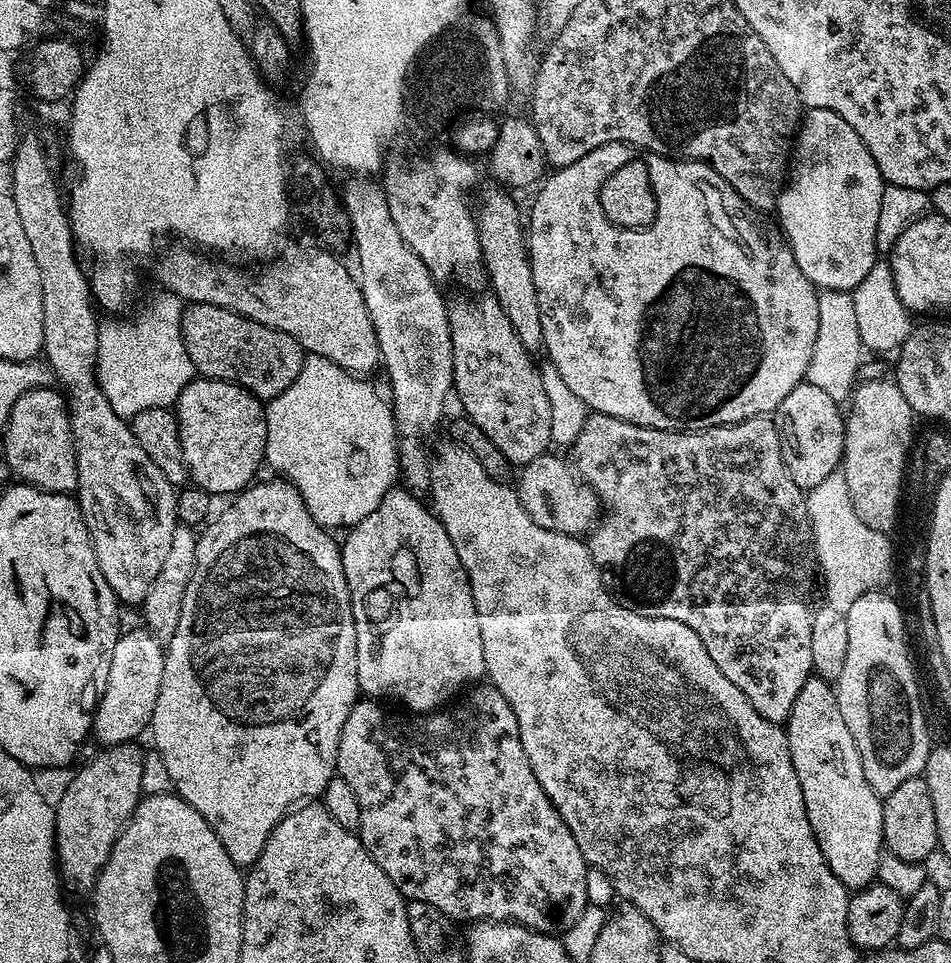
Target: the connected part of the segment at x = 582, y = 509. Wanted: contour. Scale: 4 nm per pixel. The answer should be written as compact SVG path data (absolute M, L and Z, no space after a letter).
M552 455L534 458L534 462L519 469L518 479L514 484L516 493L526 514L530 514L530 518L534 518L538 526L567 536L583 537L597 523L598 513L601 511L600 502L565 457L564 461L562 457Z

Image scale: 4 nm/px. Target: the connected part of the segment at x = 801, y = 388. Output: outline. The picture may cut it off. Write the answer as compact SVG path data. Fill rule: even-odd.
M805 382L794 386L794 390L782 398L774 413L774 423L786 470L790 470L790 478L794 478L798 487L807 490L818 486L818 482L826 482L826 478L841 467L845 419L841 405L813 384Z

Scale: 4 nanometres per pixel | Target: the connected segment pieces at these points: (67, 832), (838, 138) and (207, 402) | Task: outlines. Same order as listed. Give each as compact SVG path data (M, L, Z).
M135 743L131 744L113 744L100 750L100 753L89 762L85 768L80 768L72 776L72 781L64 788L64 793L60 796L60 801L55 801L54 811L56 813L56 862L58 871L62 877L63 883L68 884L76 892L87 893L95 888L98 874L106 866L106 862L110 858L110 850L114 846L114 842L120 837L120 832L127 826L129 818L134 814L134 810L140 805L144 787L142 786L142 766L144 765L144 752L141 749L136 749Z
M807 109L796 134L786 180L775 211L780 212L778 227L792 247L798 268L817 289L851 292L870 274L870 266L878 259L878 210L882 207L882 190L886 183L874 158L870 158L870 150L866 150L866 142L862 142L854 126L834 114L834 110Z
M193 378L176 399L174 411L180 427L182 454L188 467L188 475L195 487L206 490L213 497L219 498L227 492L239 494L257 479L256 471L265 463L264 447L266 446L265 405L242 386L225 380Z

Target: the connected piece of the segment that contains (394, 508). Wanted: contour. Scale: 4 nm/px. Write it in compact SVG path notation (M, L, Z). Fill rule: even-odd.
M392 487L384 495L382 502L375 510L366 514L366 518L362 518L362 522L352 525L350 531L345 535L349 536L342 540L340 557L346 574L348 593L352 599L354 630L356 631L358 686L361 693L365 697L375 698L380 702L393 700L394 703L401 704L401 706L396 706L412 714L431 714L445 707L449 702L455 701L469 686L483 681L486 673L484 670L484 651L482 650L482 626L478 626L478 610L474 606L474 594L468 581L468 572L458 558L458 550L454 550L454 542L450 542L450 534L446 534L442 522L436 519L433 509L425 501L424 505L420 500L423 499L407 487Z

